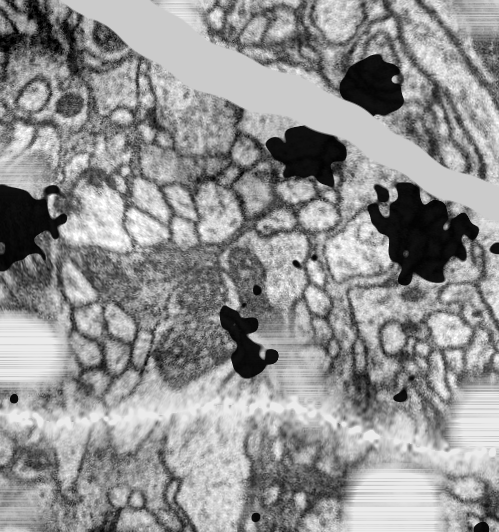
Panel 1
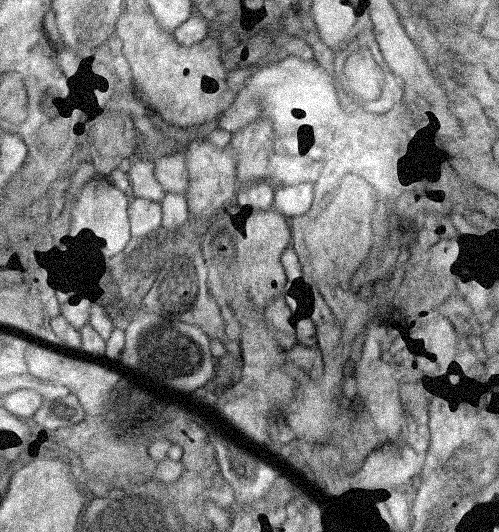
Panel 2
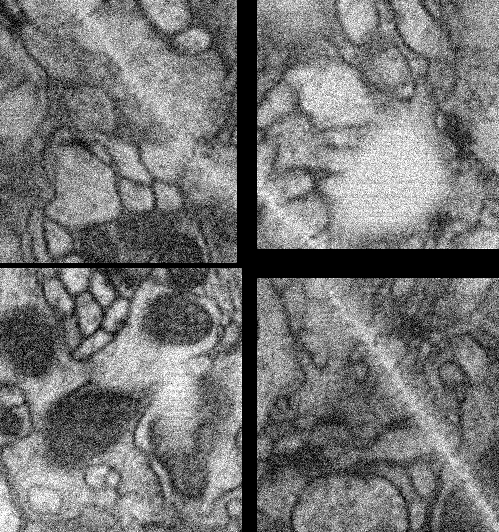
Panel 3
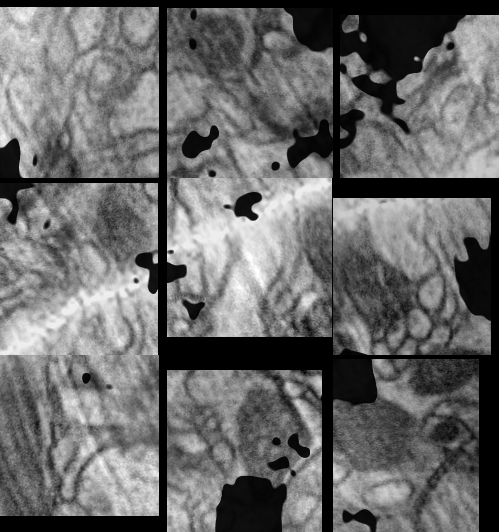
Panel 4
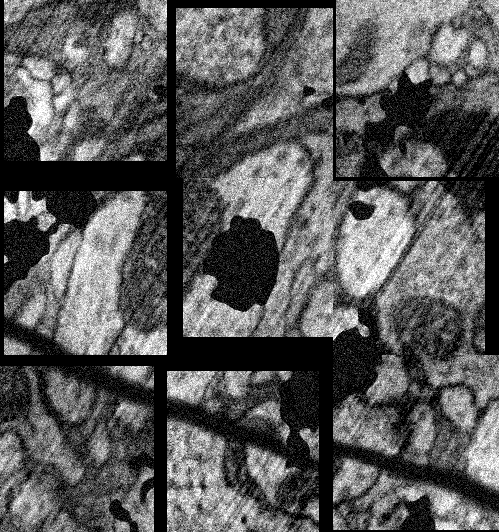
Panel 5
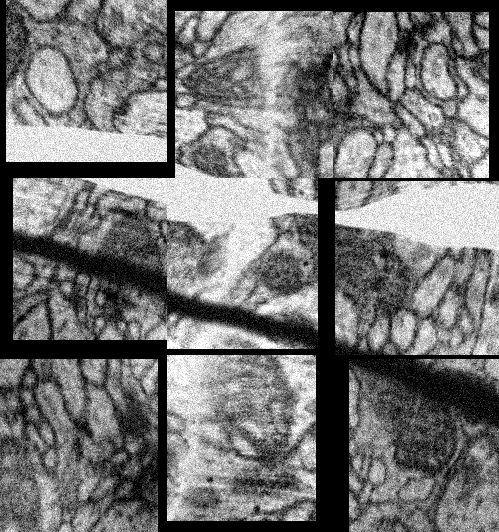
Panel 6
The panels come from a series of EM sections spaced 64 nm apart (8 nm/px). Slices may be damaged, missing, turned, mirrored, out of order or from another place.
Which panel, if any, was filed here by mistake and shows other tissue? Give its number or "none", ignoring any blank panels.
5

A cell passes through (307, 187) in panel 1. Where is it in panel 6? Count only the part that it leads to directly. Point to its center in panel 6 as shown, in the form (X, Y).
(160, 209)

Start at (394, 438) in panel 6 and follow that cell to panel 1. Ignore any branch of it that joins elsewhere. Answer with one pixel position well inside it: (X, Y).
(90, 520)

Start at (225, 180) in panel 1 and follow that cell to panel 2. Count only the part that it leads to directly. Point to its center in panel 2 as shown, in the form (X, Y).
(218, 138)

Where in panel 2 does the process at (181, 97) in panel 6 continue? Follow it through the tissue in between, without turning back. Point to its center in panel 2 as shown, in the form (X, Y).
(287, 45)

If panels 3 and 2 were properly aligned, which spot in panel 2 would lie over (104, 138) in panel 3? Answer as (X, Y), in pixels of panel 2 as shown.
(123, 163)

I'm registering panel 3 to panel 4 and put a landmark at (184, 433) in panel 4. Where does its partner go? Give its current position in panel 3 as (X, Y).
(303, 428)

